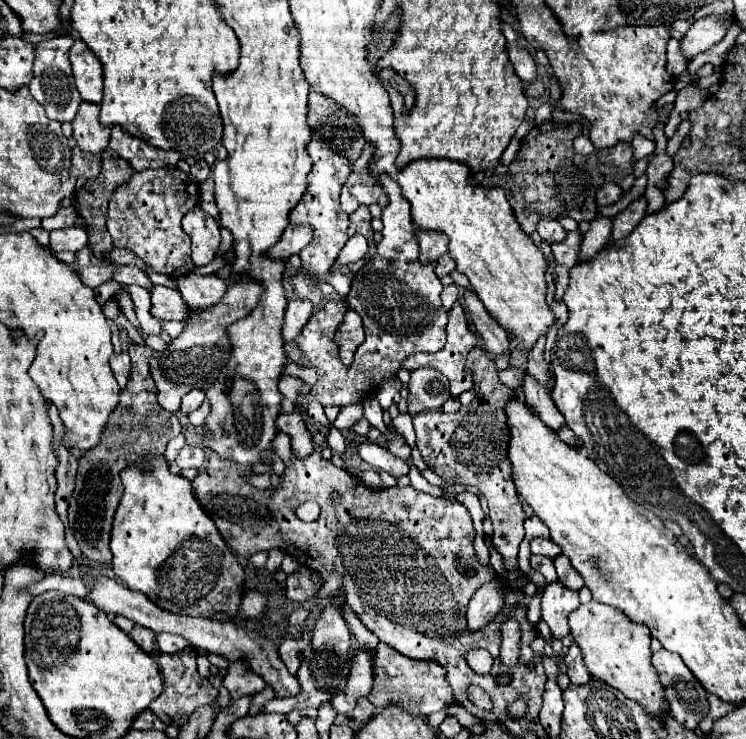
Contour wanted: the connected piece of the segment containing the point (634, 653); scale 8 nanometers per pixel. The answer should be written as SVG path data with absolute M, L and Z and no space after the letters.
M590 600L588 604L580 604L570 616L570 630L576 644L582 650L584 664L590 676L604 680L612 688L620 690L626 698L636 700L642 704L650 714L664 714L668 712L668 704L664 700L664 690L658 680L658 674L650 662L650 630L642 624L630 622L626 614L606 606L602 602Z

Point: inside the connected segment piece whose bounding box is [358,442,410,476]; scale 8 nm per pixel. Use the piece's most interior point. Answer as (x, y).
(370, 452)

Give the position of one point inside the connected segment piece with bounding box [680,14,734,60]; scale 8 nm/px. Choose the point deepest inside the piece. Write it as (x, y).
(705, 32)

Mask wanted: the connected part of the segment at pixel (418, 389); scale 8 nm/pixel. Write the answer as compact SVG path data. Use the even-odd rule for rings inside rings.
M430 366L412 370L406 400L410 416L428 410L440 410L448 398L450 398L450 384L446 376L442 376Z

